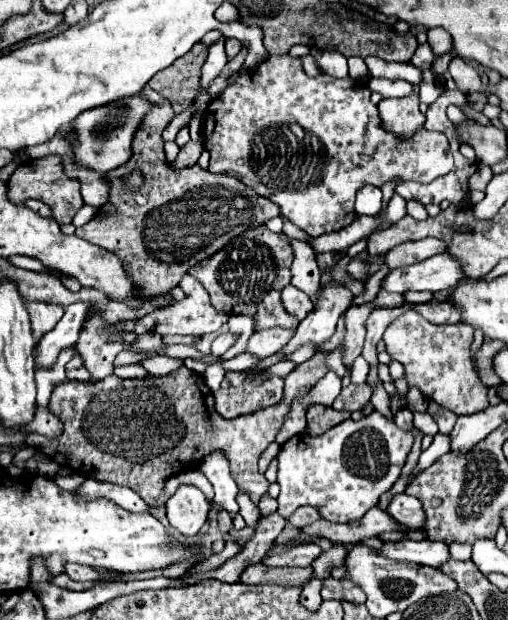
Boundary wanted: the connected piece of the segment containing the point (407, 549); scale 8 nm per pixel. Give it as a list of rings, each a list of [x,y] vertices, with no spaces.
[[[400,539],[396,543],[388,541],[378,549],[380,555],[388,557],[388,559],[398,559],[398,561],[406,561],[406,563],[416,563],[416,565],[430,565],[430,567],[440,567],[444,561],[450,559],[450,551],[446,543],[440,541],[412,541],[412,539]]]

